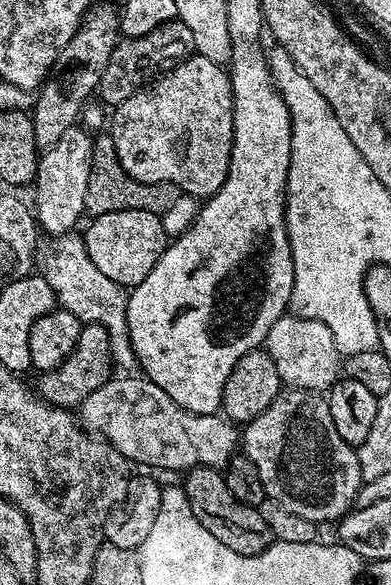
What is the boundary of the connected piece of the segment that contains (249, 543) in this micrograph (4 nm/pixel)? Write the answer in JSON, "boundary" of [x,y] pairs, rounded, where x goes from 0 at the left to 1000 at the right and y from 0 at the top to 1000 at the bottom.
{"boundary":[[[506,798],[504,802],[478,803],[473,822],[465,822],[465,834],[476,853],[486,860],[486,874],[496,874],[496,887],[558,921],[558,928],[578,928],[588,942],[598,942],[621,952],[660,949],[680,942],[698,928],[691,901],[680,901],[680,891],[670,887],[662,868],[629,860],[609,860],[598,846],[573,824],[573,810],[560,802],[537,798]]]}

